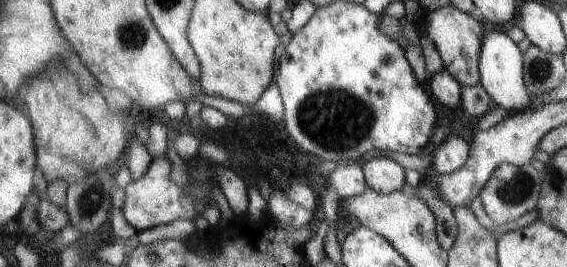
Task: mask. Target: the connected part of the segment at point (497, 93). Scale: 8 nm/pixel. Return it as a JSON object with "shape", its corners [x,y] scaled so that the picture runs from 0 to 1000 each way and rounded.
{"shape":[[[864,97],[862,105],[855,105],[854,120],[854,146],[848,154],[848,187],[847,187],[847,232],[845,232],[845,258],[847,258],[847,315],[848,322],[859,341],[859,352],[866,367],[866,382],[871,397],[880,397],[884,404],[891,404],[894,416],[905,412],[908,423],[915,423],[922,412],[929,412],[929,404],[938,401],[938,356],[935,345],[929,337],[929,326],[926,322],[924,311],[924,277],[922,277],[922,213],[921,199],[915,195],[915,180],[912,180],[912,165],[891,127],[891,120],[880,120],[880,112],[868,112],[868,101],[877,101],[877,97]]]}

